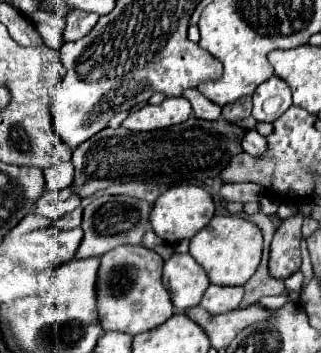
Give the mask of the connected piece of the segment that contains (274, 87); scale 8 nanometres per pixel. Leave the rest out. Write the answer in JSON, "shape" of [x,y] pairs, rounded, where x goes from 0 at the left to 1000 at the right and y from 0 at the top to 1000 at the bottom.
{"shape":[[[869,218],[813,235],[788,263],[788,331],[801,343],[850,348],[894,303],[907,303],[907,258]]]}

